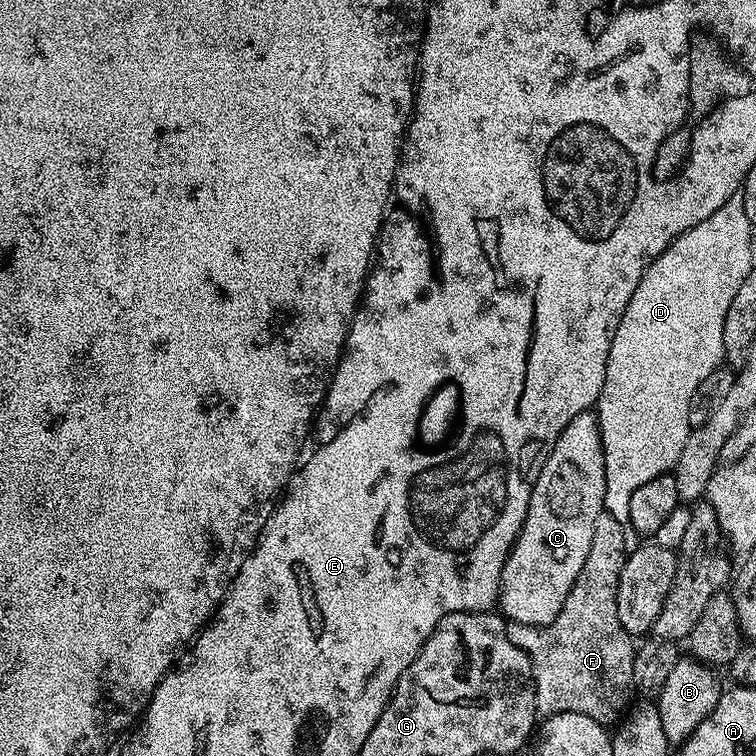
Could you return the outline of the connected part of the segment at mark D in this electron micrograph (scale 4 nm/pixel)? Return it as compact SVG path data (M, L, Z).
M738 191L726 198L710 218L686 230L658 254L656 261L642 274L642 282L638 282L638 290L634 290L634 298L630 298L630 306L626 306L626 314L622 314L622 322L618 322L618 330L614 330L610 358L606 358L606 378L594 411L600 423L604 451L604 511L618 518L622 525L628 524L634 490L650 482L650 478L658 478L675 469L690 431L688 419L694 390L725 363L722 326L726 322L726 310L730 310L730 301L754 266L752 232L754 226L750 218L746 218L742 194Z

